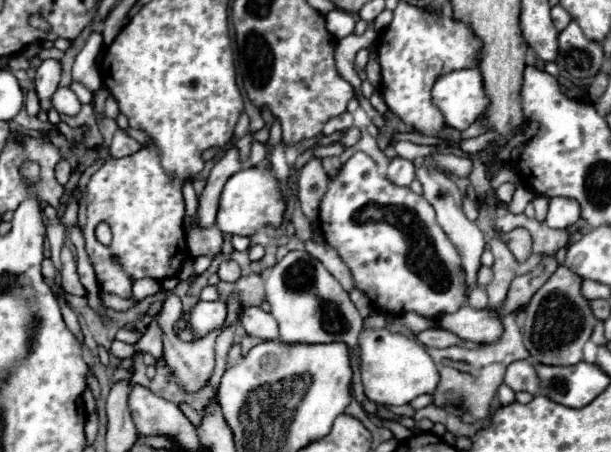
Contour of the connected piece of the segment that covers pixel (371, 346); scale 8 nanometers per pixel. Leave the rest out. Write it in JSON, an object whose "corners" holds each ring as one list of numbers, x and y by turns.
{"corners":[[364,328,358,338,362,388,368,400,382,406,410,404,420,394,432,394,438,384,438,370,426,348,414,338,384,328]]}

